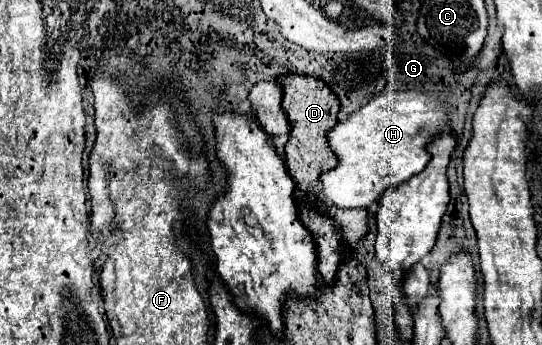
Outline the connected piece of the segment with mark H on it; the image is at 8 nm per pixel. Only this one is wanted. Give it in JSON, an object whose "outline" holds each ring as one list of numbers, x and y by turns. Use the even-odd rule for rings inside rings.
{"outline":[[418,90,376,96,328,134,330,148,338,156,338,166,320,178,326,202,338,208,368,208,388,188,420,174,432,158,428,144,446,130,450,130,448,102,440,96]]}

